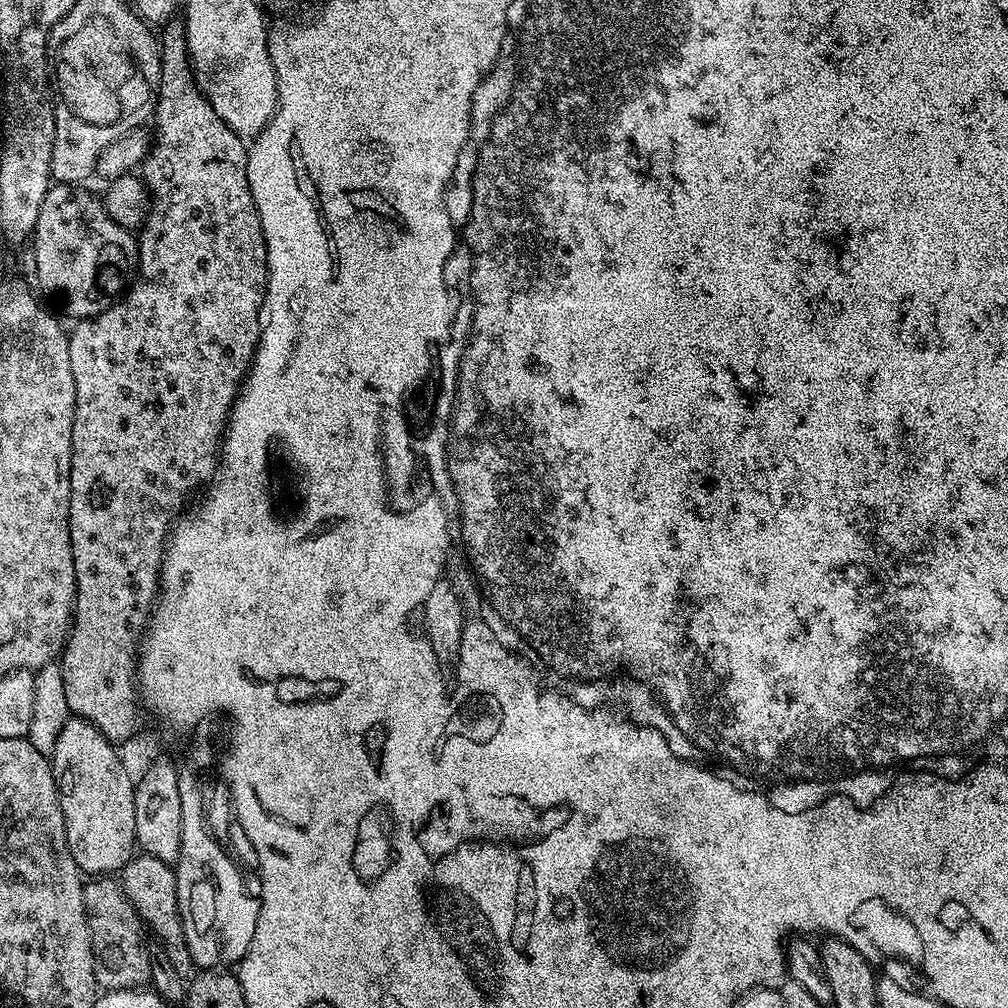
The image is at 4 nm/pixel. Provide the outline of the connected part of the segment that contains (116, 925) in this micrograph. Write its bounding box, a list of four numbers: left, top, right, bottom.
[84,878,151,993]

